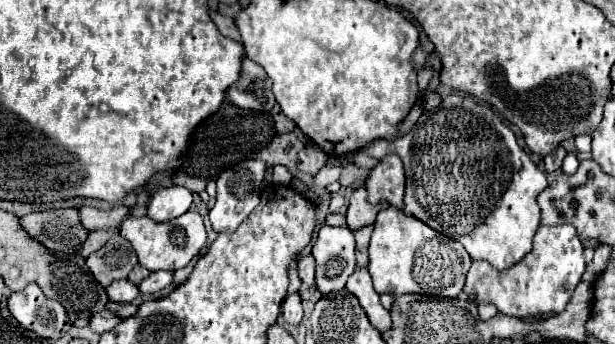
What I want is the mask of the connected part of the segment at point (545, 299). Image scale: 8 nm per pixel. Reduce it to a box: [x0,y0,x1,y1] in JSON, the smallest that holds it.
[464,225,586,317]

